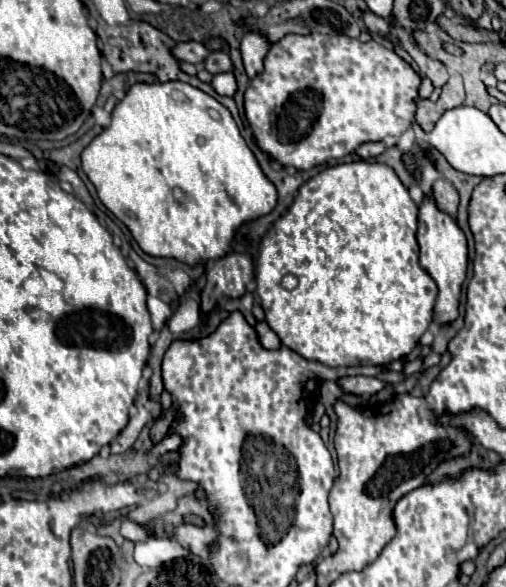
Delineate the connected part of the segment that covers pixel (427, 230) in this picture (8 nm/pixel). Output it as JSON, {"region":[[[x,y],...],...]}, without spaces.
{"region":[[[424,194],[424,200],[418,206],[418,244],[420,244],[420,264],[422,268],[434,278],[438,284],[438,300],[434,306],[434,320],[440,324],[448,324],[458,316],[458,300],[460,300],[460,286],[466,278],[466,264],[468,264],[468,248],[466,236],[458,222],[442,212],[432,194]]]}

